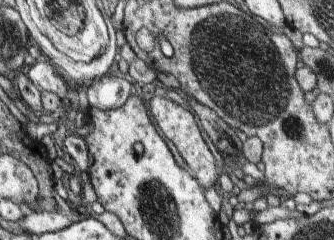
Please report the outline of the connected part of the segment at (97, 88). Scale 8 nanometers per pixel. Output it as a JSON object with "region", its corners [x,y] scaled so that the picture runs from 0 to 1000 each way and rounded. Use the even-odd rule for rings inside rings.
{"region":[[[320,308],[272,354],[260,354],[260,421],[269,454],[296,463],[365,446],[374,421],[410,375],[380,329]]]}

